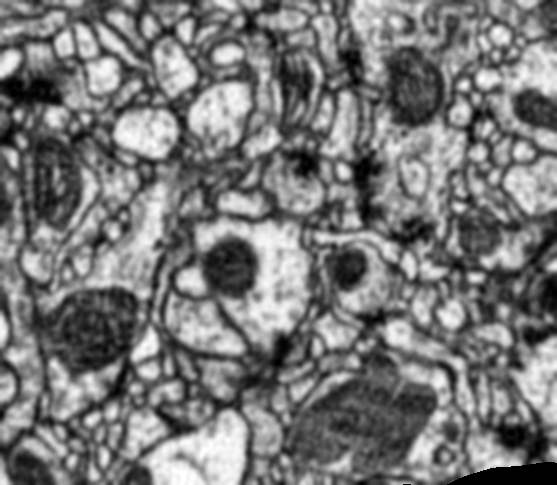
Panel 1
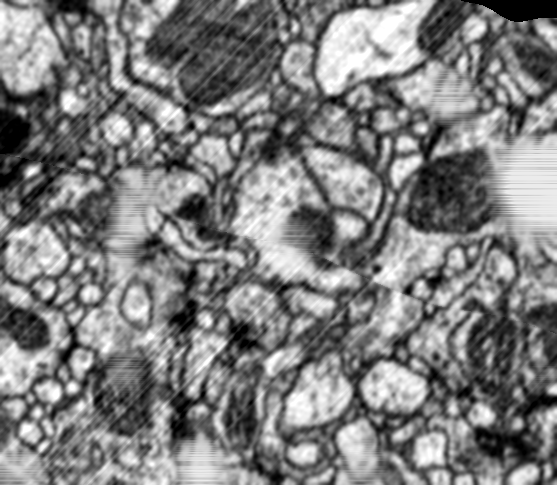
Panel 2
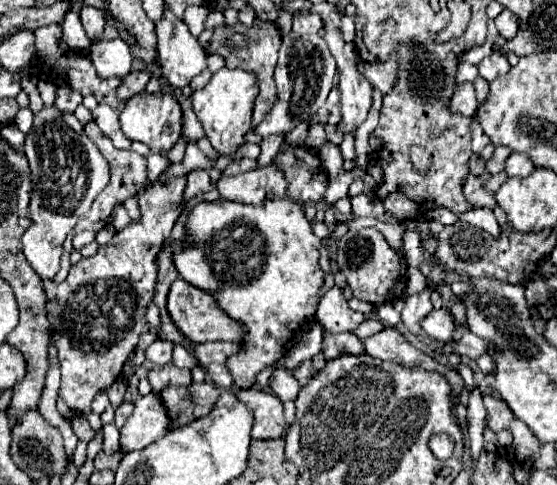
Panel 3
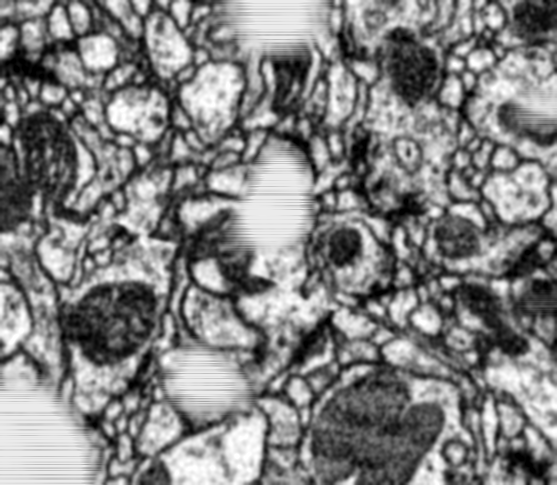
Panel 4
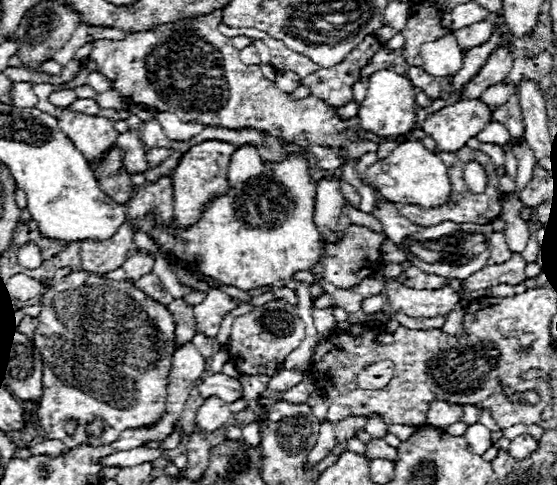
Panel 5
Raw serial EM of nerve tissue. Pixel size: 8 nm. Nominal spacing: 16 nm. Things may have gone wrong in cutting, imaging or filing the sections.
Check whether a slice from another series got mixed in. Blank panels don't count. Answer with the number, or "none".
none

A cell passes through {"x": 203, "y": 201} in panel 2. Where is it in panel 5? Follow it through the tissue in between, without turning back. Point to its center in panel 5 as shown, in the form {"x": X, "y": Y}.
{"x": 259, "y": 342}

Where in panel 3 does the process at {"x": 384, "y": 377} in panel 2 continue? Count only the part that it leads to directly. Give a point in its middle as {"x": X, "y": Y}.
{"x": 156, "y": 119}

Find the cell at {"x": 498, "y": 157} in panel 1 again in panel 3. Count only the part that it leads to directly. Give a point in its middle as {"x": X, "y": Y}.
{"x": 496, "y": 166}

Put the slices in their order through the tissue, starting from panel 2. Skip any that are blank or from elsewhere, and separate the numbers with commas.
2, 1, 5, 4, 3

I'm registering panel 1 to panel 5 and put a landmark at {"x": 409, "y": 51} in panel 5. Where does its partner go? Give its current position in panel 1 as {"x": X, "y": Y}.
{"x": 94, "y": 106}

